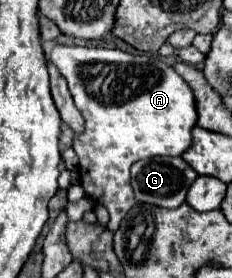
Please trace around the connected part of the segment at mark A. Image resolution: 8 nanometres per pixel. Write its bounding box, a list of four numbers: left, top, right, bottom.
[50,44,196,232]

